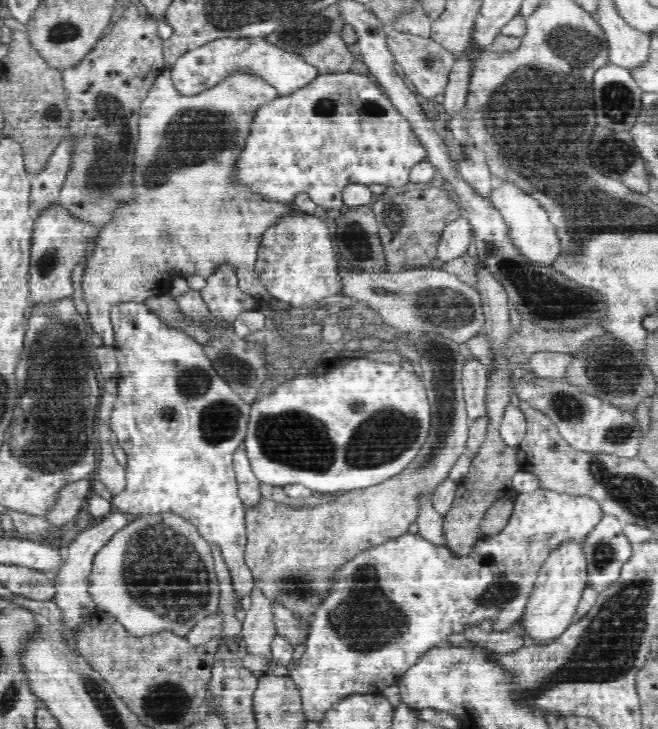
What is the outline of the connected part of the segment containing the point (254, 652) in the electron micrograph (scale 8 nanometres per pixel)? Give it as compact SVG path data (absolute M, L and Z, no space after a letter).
M253 585L249 592L251 606L242 621L242 630L237 643L241 648L241 663L254 675L266 674L272 660L270 643L275 637L272 624L271 600L259 586Z

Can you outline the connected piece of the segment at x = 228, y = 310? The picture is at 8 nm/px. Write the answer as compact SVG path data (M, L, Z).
M222 266L215 274L208 277L208 285L199 291L199 294L208 305L209 310L216 316L233 323L237 316L244 312L259 307L257 301L249 295L243 294L238 289L236 273L230 266Z

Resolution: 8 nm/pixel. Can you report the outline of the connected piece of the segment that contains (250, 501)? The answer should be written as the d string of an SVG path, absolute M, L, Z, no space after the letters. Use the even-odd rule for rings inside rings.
M244 446L236 450L234 456L236 477L239 482L240 498L243 499L247 508L258 508L260 502L265 500L262 497L262 481L256 477L250 464L248 451Z

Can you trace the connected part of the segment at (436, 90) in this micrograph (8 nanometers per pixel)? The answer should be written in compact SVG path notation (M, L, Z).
M387 29L385 41L395 64L399 66L407 78L414 83L417 94L432 98L443 92L449 81L449 73L455 65L457 56L436 41L435 38L412 33L396 32Z

